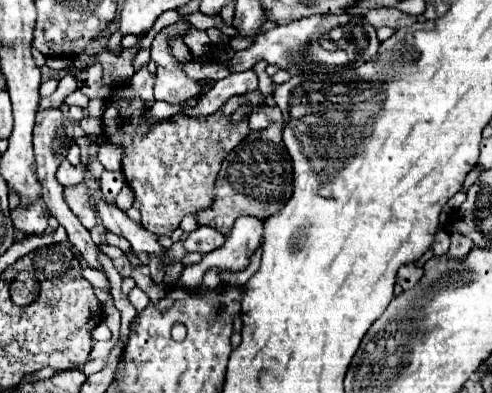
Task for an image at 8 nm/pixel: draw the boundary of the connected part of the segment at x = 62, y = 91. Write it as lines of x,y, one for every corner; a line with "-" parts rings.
68,73
58,83
56,91
48,98
40,100
40,108
50,108
50,106
60,106
62,100
77,89
77,80

